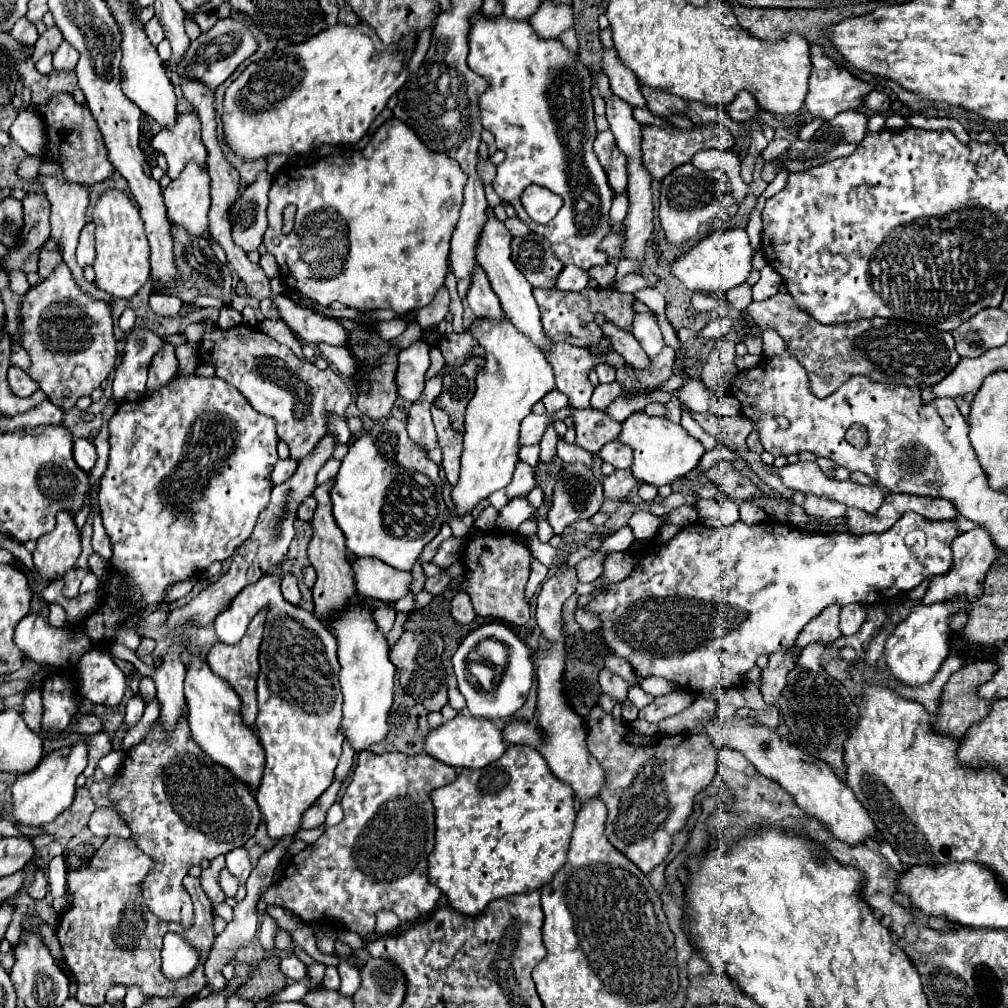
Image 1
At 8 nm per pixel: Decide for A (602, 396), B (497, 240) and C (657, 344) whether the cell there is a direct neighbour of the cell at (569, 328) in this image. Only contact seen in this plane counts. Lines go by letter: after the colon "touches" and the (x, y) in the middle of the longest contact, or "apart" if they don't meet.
A: apart
B: touches (540, 318)
C: touches (632, 322)

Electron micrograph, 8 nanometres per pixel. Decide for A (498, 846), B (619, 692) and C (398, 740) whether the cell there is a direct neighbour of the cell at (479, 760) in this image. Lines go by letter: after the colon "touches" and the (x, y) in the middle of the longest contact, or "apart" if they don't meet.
A: touches (487, 764)
B: apart
C: touches (424, 739)

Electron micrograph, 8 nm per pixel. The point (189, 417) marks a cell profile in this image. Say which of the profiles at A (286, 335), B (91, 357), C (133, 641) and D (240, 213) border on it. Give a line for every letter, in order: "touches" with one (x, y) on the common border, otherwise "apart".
A: apart
B: apart
C: touches (116, 631)
D: apart

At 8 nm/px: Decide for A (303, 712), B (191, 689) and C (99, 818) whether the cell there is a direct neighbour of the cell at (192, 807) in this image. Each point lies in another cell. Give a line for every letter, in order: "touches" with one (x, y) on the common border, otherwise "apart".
A: touches (258, 808)
B: touches (216, 762)
C: touches (123, 818)

